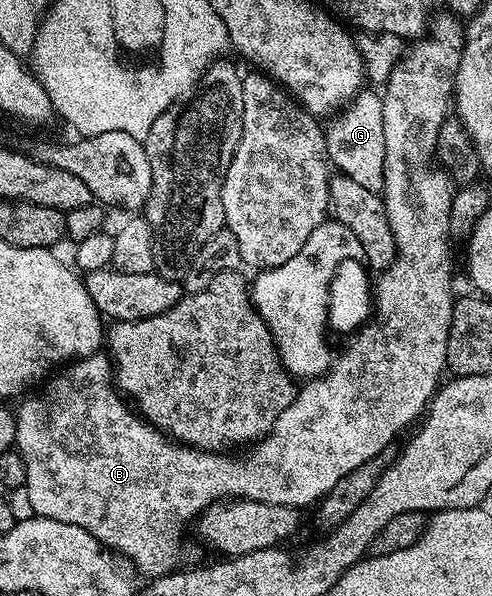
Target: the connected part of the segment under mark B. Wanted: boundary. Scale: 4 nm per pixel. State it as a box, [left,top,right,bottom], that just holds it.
[16,16,464,579]

